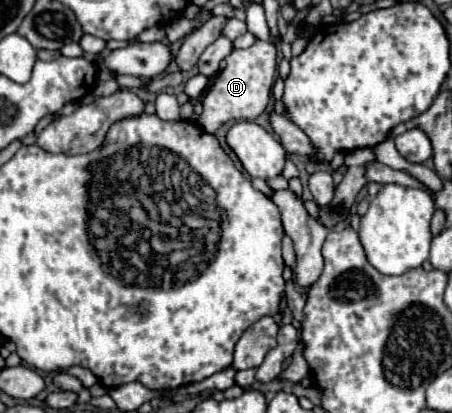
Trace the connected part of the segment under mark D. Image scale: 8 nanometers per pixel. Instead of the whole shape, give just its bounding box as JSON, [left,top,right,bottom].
[198,41,276,133]

